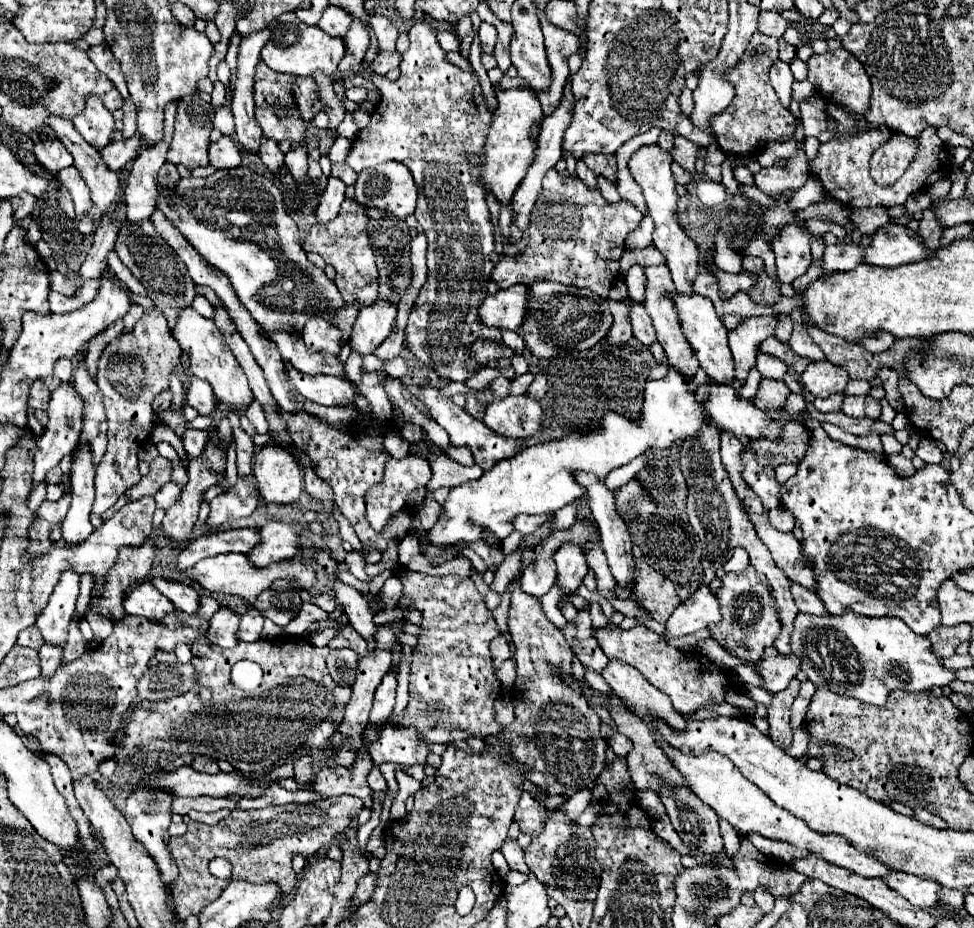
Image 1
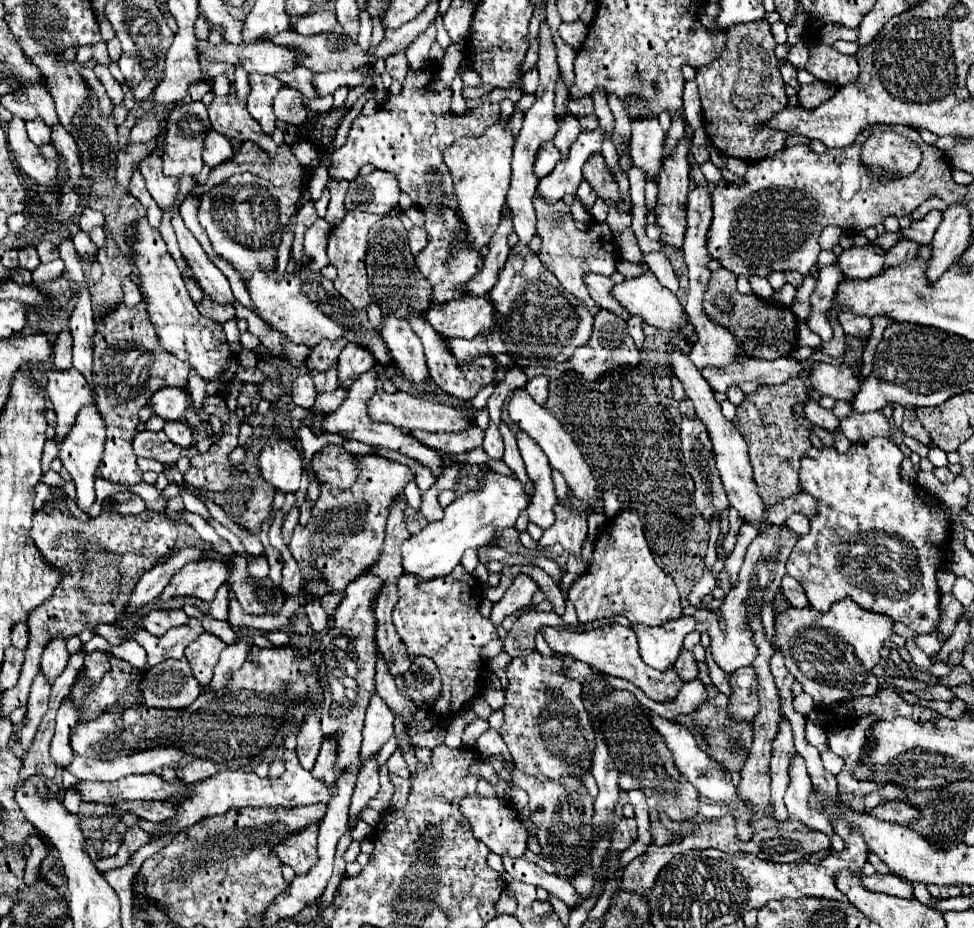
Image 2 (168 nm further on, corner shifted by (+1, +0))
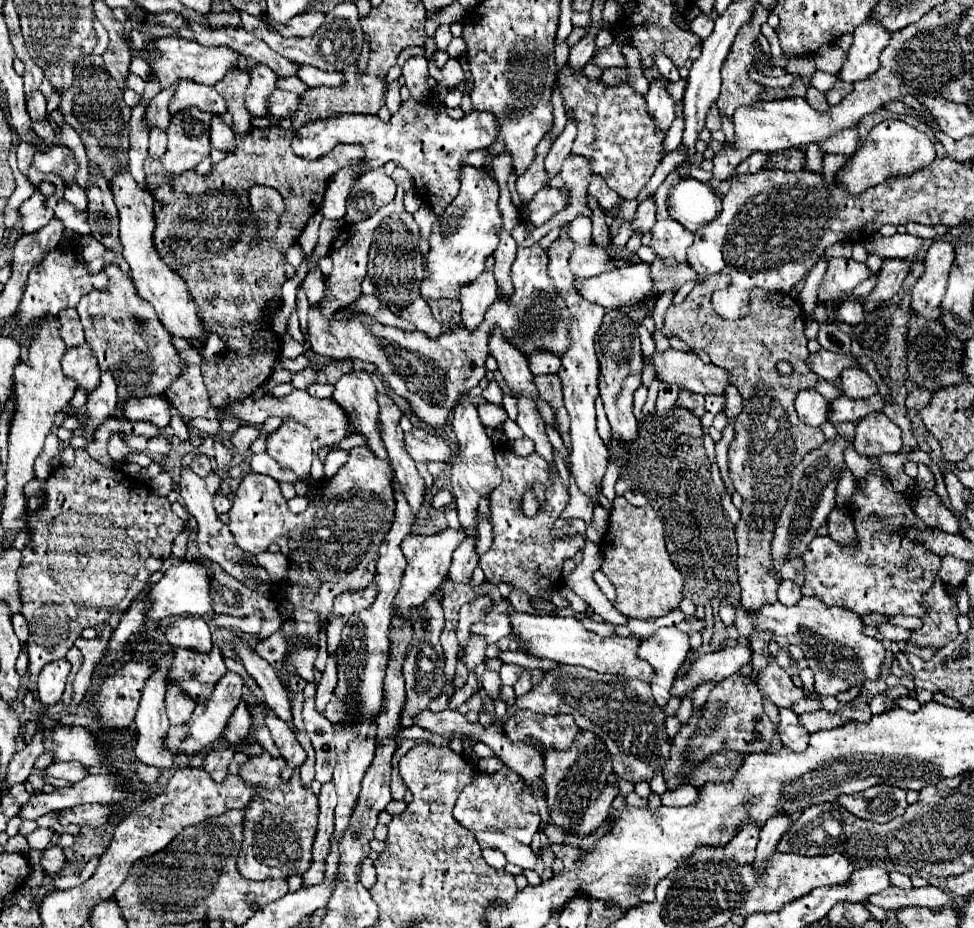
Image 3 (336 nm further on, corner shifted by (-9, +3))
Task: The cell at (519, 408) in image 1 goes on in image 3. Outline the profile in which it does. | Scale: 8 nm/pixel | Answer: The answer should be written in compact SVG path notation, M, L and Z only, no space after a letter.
M412 429L404 433L404 443L414 461L446 461L450 457L450 445L424 429Z

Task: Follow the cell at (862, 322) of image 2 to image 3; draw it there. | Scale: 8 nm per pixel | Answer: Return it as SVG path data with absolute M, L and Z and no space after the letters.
M846 299L846 301L838 303L836 313L838 313L838 319L840 319L840 321L850 323L850 325L856 325L856 323L862 323L862 321L864 321L862 303L852 301L852 299Z

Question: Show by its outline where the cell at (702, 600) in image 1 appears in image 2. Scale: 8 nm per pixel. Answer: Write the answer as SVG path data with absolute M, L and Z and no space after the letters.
M682 616L674 622L668 622L658 628L650 628L644 624L632 624L638 642L642 660L658 670L666 670L676 662L678 652L682 650L682 640L696 626L694 616Z

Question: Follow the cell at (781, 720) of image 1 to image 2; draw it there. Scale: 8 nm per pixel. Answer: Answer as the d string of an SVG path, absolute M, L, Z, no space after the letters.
M786 716L780 718L778 722L778 734L772 742L772 798L770 802L774 804L774 816L778 822L788 818L786 806L784 806L784 792L788 788L788 764L792 756L796 754L794 740L792 740L792 728L790 722L786 722Z

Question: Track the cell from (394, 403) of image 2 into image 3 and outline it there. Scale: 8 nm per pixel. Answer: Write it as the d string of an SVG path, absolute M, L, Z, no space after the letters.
M482 403L478 407L478 413L482 419L482 425L492 427L492 429L496 429L498 425L502 425L508 419L506 409L502 405L494 405L494 403Z

